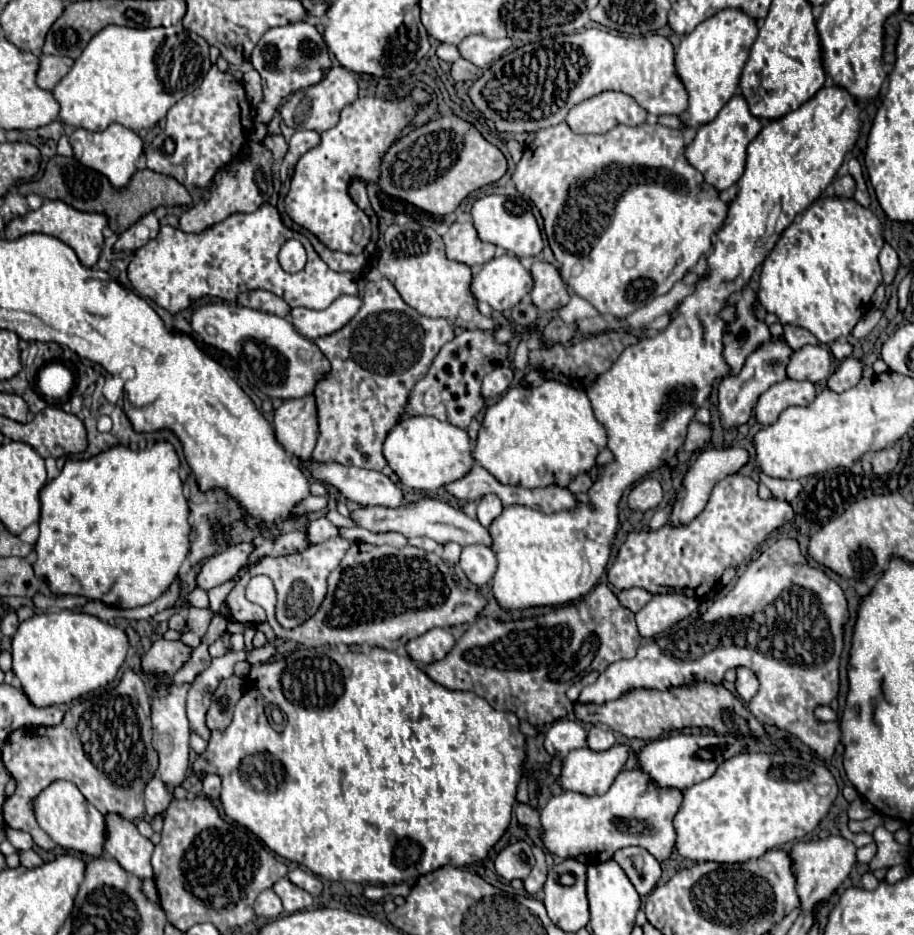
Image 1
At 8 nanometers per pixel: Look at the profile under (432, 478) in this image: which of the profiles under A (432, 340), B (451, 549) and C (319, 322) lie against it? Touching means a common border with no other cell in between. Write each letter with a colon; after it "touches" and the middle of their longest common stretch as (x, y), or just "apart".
A: touches (384, 442)
B: apart
C: apart

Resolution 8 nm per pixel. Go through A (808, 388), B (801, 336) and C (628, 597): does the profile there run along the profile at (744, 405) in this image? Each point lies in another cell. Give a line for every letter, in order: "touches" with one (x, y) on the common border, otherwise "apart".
A: touches (768, 389)
B: touches (787, 343)
C: apart

